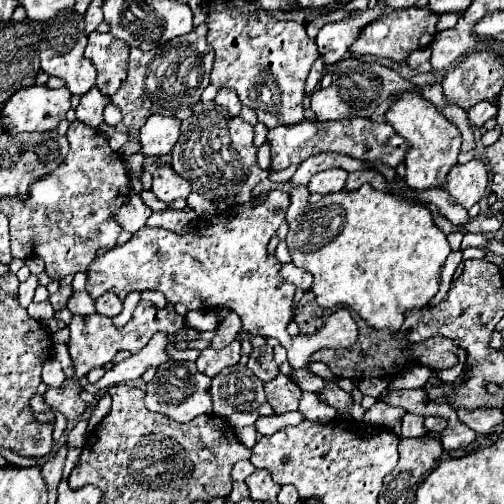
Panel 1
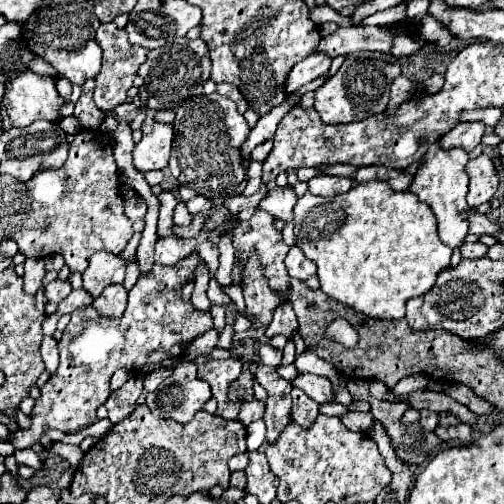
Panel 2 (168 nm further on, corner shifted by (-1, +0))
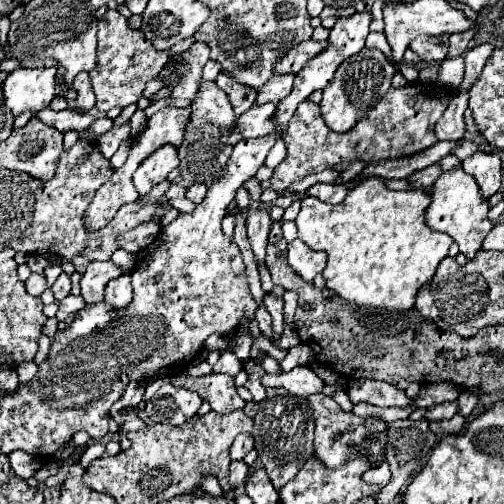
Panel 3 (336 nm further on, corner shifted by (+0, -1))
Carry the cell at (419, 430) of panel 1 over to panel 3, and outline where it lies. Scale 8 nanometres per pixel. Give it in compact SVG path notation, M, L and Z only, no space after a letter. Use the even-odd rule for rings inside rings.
M452 401L452 403L442 403L442 405L436 405L436 407L428 409L424 413L424 419L426 421L440 421L440 419L454 417L456 413L458 413L458 405L456 405L456 401Z

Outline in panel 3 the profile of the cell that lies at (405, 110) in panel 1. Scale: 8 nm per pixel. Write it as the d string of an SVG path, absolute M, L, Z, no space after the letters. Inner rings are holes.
M462 167L450 169L444 175L438 177L438 181L432 185L432 203L426 209L426 223L442 233L448 233L460 247L460 253L466 255L466 259L474 259L476 251L482 249L484 237L492 231L494 223L488 219L488 199L480 195L478 183L472 175L466 175Z

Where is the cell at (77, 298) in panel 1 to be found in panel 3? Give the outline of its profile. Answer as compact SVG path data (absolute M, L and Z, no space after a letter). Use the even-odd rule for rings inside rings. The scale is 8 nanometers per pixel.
M68 295L68 297L64 297L60 303L58 303L58 313L56 313L56 319L58 321L64 321L68 315L72 315L72 313L78 313L82 307L84 307L86 303L84 303L84 299L82 297L74 297L74 295Z

